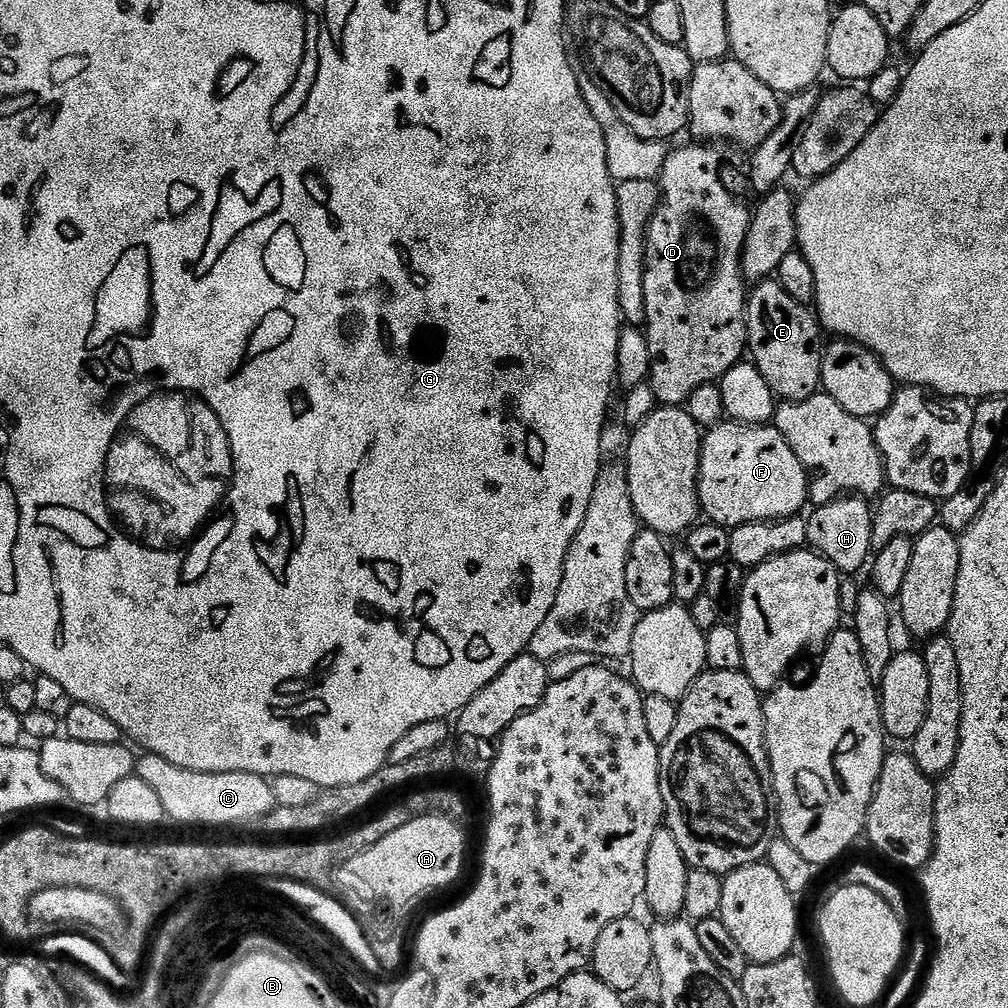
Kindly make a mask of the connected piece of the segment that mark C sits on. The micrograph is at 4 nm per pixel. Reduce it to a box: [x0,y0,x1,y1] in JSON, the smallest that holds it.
[135,754,276,824]

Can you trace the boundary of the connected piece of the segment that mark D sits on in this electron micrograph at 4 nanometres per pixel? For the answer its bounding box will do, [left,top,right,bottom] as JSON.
[644,142,750,406]

